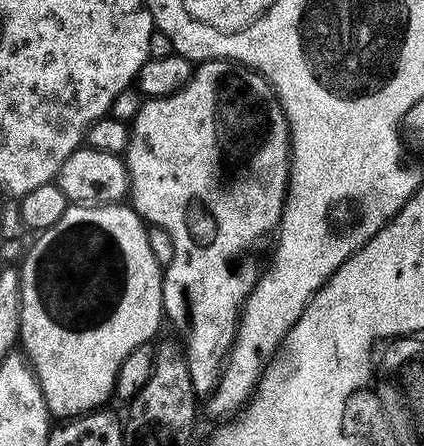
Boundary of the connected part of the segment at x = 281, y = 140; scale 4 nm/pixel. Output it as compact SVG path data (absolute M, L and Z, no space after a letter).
M207 59L204 63L196 64L193 76L173 95L162 99L146 98L142 102L139 113L131 121L129 146L124 153L125 167L129 171L129 195L131 206L146 224L161 227L171 237L173 256L164 268L161 277L161 305L164 314L173 322L176 334L187 353L187 369L191 373L191 385L199 397L208 397L217 388L221 379L221 370L226 365L229 351L237 336L237 323L241 319L241 306L247 301L251 289L255 289L257 276L263 270L261 250L265 247L265 238L272 236L281 226L281 214L285 208L285 194L289 191L289 122L285 119L285 111L273 86L257 71L250 71L239 63L227 59Z

